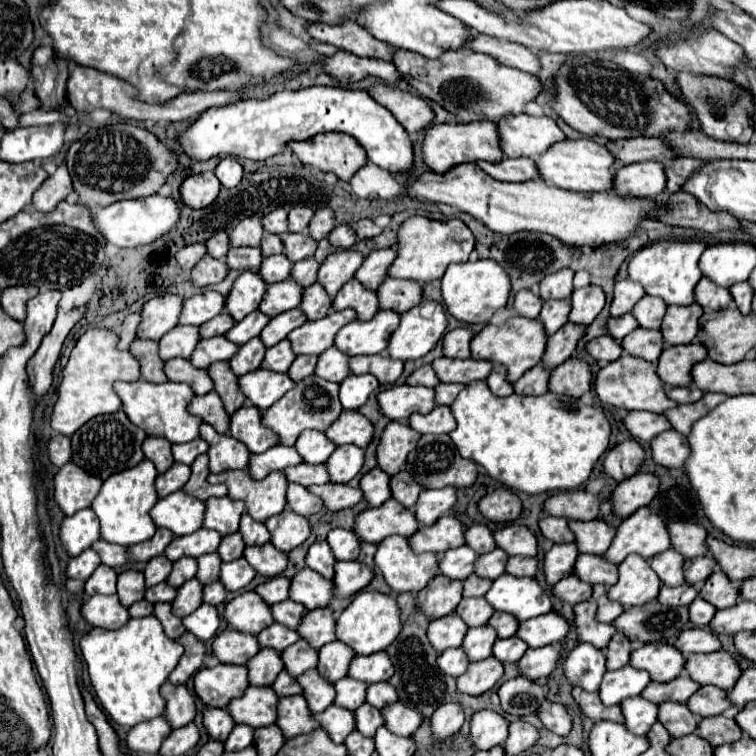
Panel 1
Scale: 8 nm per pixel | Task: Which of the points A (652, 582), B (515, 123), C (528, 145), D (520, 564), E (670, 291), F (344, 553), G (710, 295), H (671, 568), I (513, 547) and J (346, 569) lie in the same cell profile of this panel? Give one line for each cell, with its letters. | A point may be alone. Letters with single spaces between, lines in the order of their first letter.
A
B C
D
E
F
G
H
I
J

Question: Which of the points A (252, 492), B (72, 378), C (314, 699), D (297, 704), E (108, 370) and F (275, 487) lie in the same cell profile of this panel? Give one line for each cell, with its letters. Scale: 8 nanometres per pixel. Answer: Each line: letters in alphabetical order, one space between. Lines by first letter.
A F
B E
C
D

